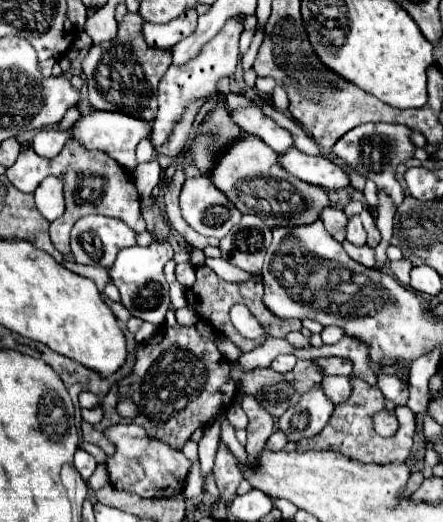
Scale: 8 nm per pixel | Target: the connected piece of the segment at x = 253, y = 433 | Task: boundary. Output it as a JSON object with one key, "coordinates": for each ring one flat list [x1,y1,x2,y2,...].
{"coordinates":[[243,393,241,397,241,407,249,417,249,425,247,425,247,443,245,445,248,459,251,464,255,463,259,458,261,449,265,447,269,435,275,429,275,421,273,417,263,411,263,407,259,407,259,403,255,399,251,399,251,395]]}

